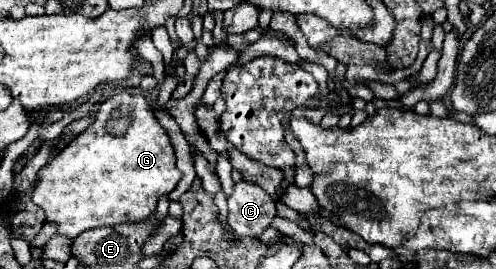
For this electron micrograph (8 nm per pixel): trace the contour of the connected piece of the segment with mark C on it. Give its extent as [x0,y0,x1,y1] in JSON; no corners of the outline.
[229,182,277,238]

